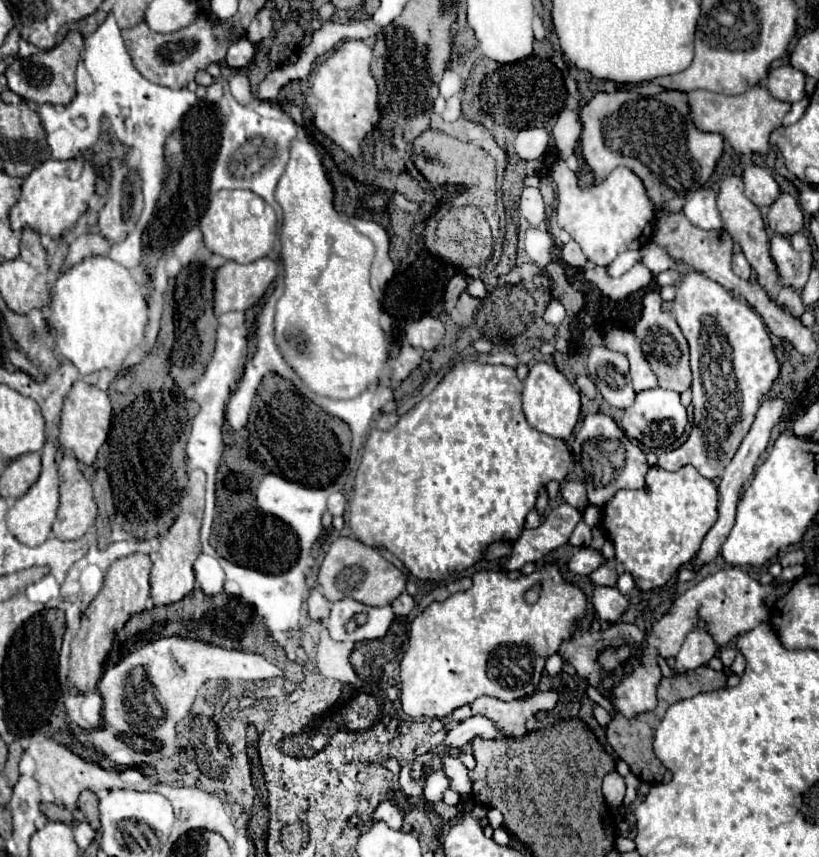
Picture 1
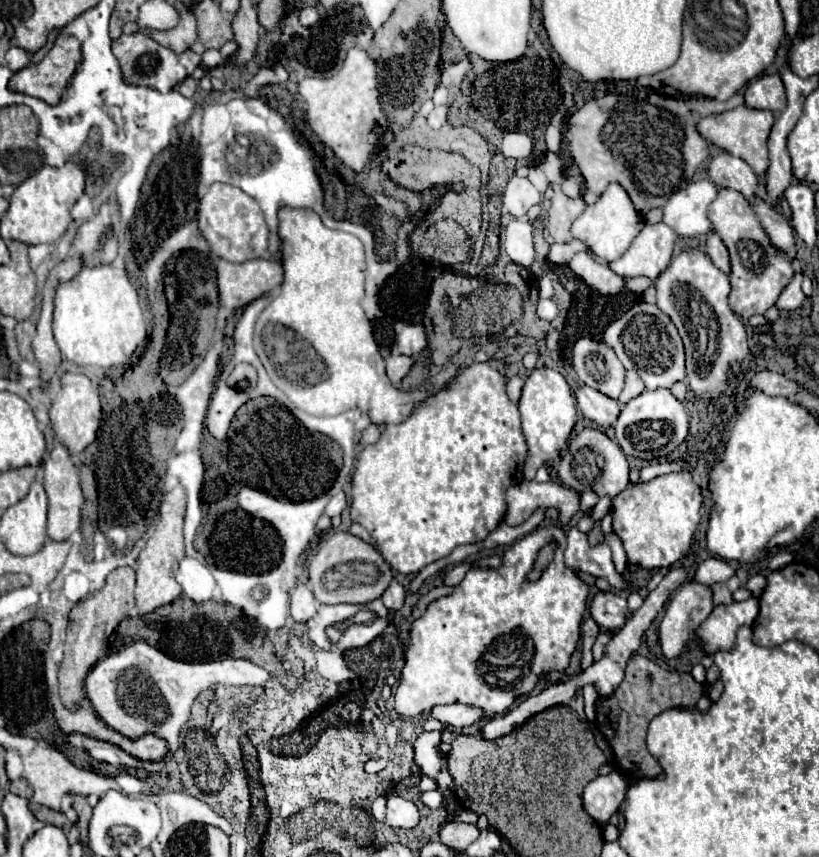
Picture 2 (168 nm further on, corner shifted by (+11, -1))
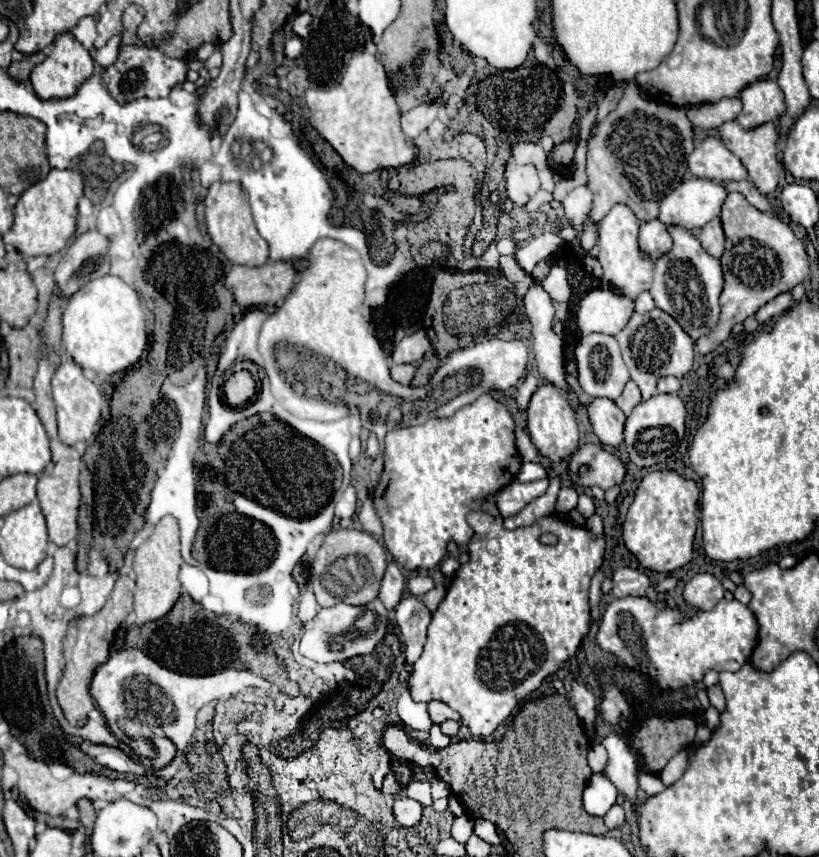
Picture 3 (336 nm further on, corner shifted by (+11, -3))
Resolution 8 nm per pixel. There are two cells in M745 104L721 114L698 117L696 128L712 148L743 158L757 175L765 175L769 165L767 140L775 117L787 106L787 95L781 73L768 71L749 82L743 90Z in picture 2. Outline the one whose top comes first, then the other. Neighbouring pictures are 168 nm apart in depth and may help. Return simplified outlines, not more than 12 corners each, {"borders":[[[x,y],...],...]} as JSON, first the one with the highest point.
{"borders":[[[768,71],[743,90],[746,106],[780,115],[787,106],[781,73]],[[745,104],[698,117],[712,148],[743,158],[757,175],[769,165],[776,115]]]}

